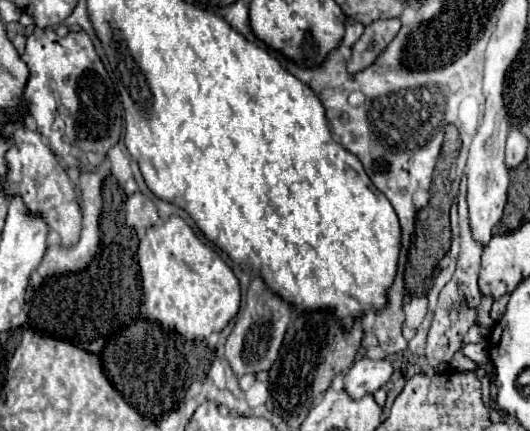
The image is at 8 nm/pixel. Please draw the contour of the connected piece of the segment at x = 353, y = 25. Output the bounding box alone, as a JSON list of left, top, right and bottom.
[342,18,364,46]

